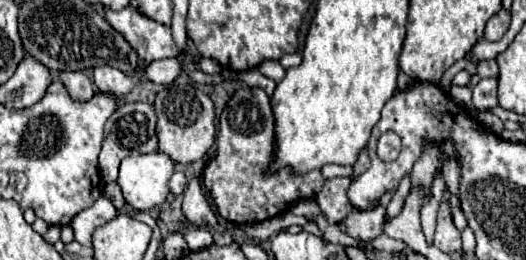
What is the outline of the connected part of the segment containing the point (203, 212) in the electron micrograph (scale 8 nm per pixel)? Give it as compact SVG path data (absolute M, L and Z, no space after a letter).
M195 176L189 180L185 198L183 198L183 212L185 212L187 222L199 228L211 228L217 224L217 214L213 212L211 200L203 188L201 176Z

